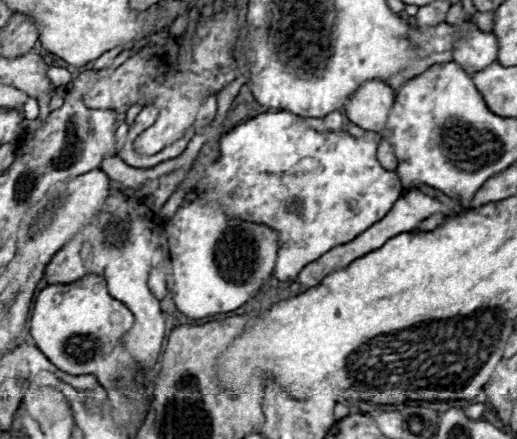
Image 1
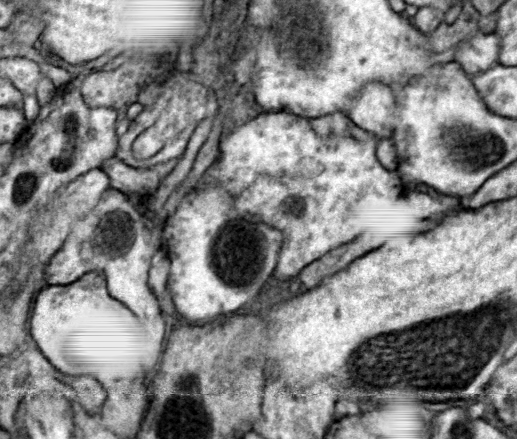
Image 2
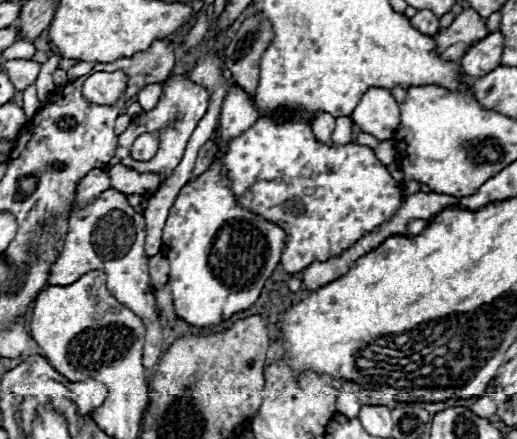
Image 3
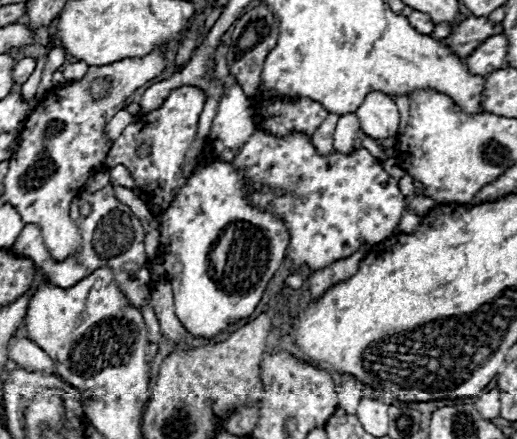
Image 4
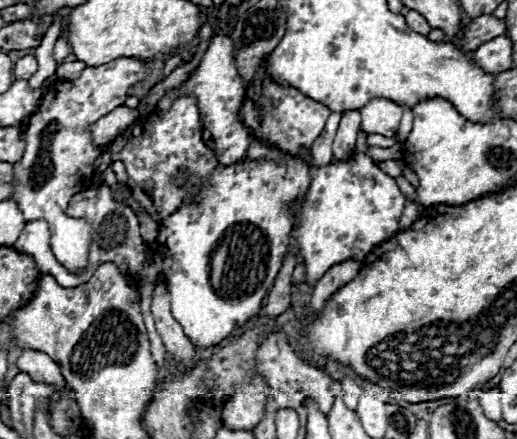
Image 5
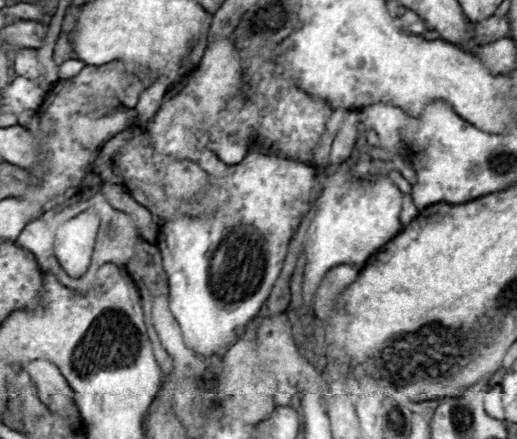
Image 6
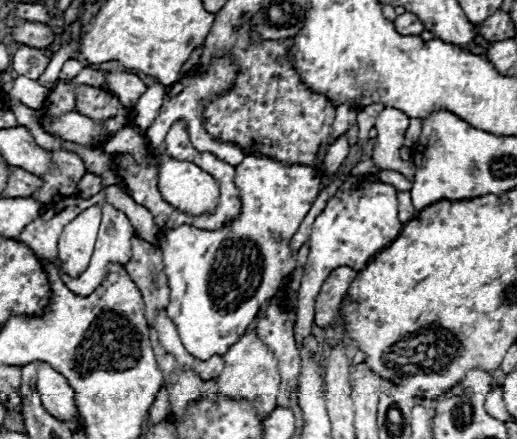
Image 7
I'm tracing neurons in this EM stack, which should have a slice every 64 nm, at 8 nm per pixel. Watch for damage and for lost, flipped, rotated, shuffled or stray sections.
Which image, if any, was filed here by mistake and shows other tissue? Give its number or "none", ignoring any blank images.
none

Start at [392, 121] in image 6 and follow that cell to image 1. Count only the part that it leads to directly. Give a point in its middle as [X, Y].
[370, 104]

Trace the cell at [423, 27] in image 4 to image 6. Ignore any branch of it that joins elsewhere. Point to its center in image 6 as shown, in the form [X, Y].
[410, 22]

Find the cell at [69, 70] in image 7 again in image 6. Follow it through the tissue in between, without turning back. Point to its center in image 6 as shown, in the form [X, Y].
[70, 69]

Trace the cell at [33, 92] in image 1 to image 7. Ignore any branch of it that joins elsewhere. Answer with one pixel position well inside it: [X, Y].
[30, 61]

